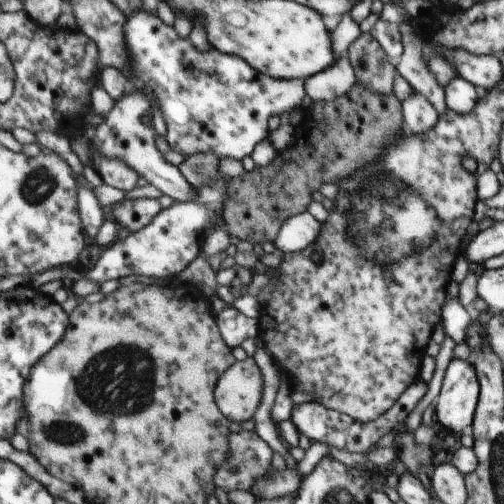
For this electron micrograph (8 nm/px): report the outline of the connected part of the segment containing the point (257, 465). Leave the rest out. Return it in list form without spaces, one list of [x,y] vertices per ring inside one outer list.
[[[237,429],[229,438],[229,454],[213,476],[214,486],[229,491],[249,491],[270,468],[272,450],[253,430]]]

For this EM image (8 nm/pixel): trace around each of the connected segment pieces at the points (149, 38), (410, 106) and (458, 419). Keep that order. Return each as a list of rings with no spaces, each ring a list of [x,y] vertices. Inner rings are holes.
[[[141,5],[140,10],[133,16],[126,17],[126,23],[123,25],[123,34],[128,55],[130,56],[129,59],[131,59],[131,71],[129,73],[123,71],[123,74],[133,83],[135,89],[144,92],[149,100],[156,100],[156,105],[158,106],[156,115],[161,116],[166,126],[166,133],[163,137],[167,141],[171,151],[182,154],[184,157],[188,157],[194,152],[210,152],[215,154],[218,160],[220,158],[233,158],[240,161],[243,156],[250,156],[257,142],[268,134],[267,118],[272,114],[279,115],[281,112],[292,112],[296,107],[301,106],[301,100],[303,100],[303,96],[305,96],[305,85],[303,85],[301,79],[275,79],[274,77],[267,76],[251,68],[251,65],[243,61],[241,57],[220,53],[211,46],[209,46],[207,52],[199,52],[191,45],[188,38],[181,38],[179,33],[174,31],[173,27],[165,26],[157,16],[145,13],[141,9]]]
[[[412,92],[401,105],[403,126],[407,135],[420,135],[428,131],[438,119],[438,114],[430,102],[419,93]]]
[[[451,359],[446,367],[435,404],[435,418],[451,432],[469,430],[471,414],[477,410],[477,381],[475,370],[467,362]]]

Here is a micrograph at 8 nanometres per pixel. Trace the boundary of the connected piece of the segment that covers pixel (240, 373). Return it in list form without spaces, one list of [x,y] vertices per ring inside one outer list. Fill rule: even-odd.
[[[253,357],[235,361],[214,387],[214,400],[233,423],[251,420],[262,395],[262,376]]]

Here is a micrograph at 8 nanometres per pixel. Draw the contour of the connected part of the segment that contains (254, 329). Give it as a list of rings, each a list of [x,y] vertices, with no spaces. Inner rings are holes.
[[[231,305],[219,311],[217,314],[217,326],[224,332],[230,341],[225,344],[229,348],[239,347],[241,338],[255,338],[260,331],[258,318],[243,316]]]

